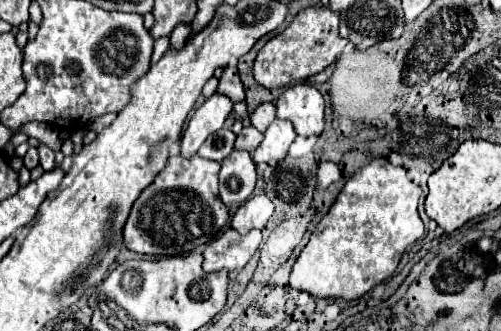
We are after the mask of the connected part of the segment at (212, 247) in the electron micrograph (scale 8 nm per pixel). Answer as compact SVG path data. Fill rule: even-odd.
M228 227L204 249L202 269L206 269L206 273L220 269L240 271L256 253L260 241L262 241L260 229L252 229L248 235L240 235L238 231Z

